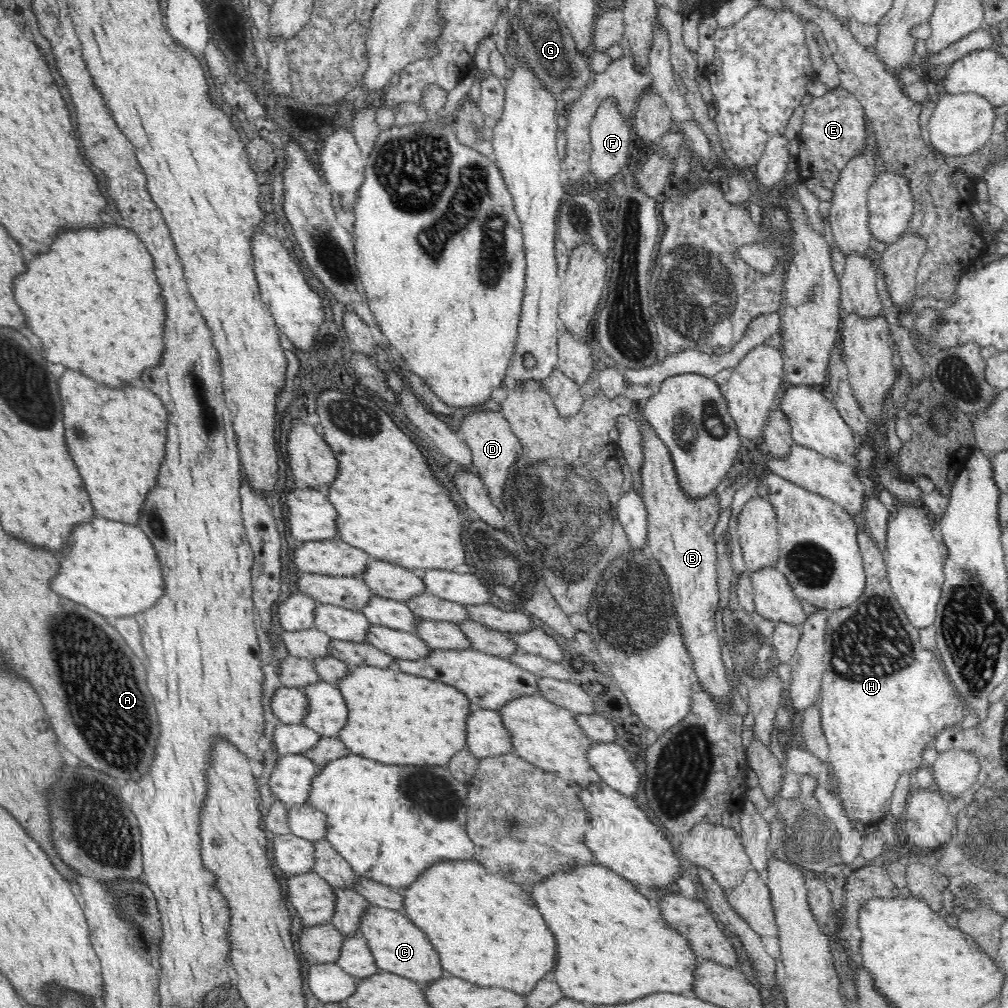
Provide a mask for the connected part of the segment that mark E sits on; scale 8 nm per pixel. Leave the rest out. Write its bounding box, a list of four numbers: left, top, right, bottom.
[795,85,866,200]

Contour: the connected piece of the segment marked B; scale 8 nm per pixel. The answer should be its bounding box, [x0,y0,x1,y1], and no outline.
[640,416,732,704]

